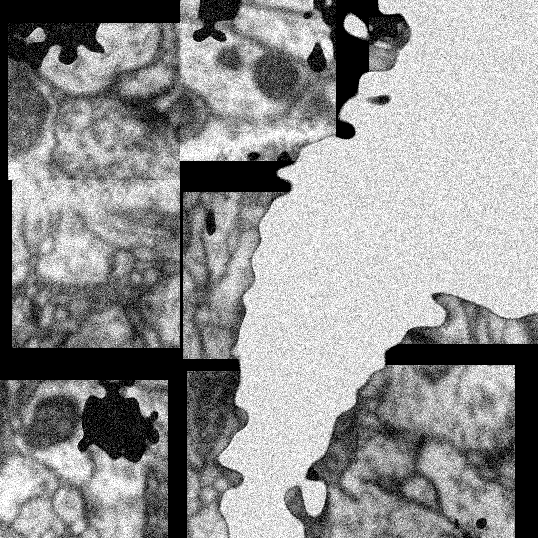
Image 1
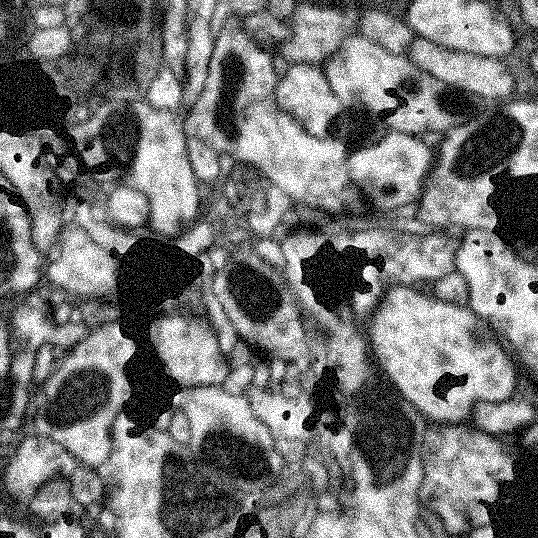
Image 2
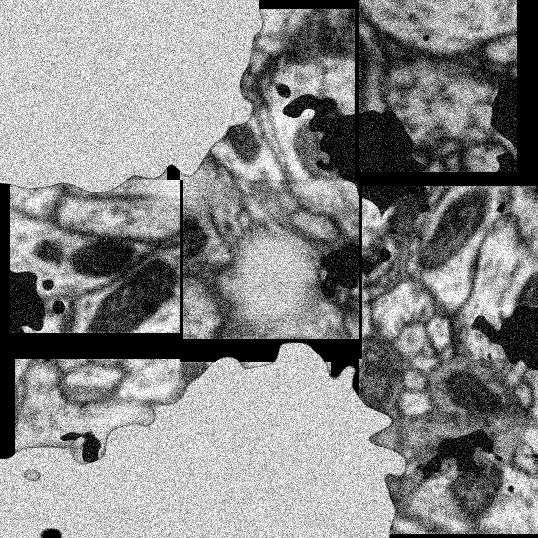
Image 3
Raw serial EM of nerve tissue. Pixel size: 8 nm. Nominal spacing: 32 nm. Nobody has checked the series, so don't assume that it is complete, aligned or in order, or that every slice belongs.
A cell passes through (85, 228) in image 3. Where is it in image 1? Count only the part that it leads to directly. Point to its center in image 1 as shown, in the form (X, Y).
(310, 38)

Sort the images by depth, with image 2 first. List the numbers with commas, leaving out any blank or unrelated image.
2, 1, 3

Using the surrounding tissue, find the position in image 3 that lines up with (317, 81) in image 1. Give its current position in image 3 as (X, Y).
(150, 250)

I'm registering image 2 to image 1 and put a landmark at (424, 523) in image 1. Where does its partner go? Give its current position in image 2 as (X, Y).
(457, 323)

